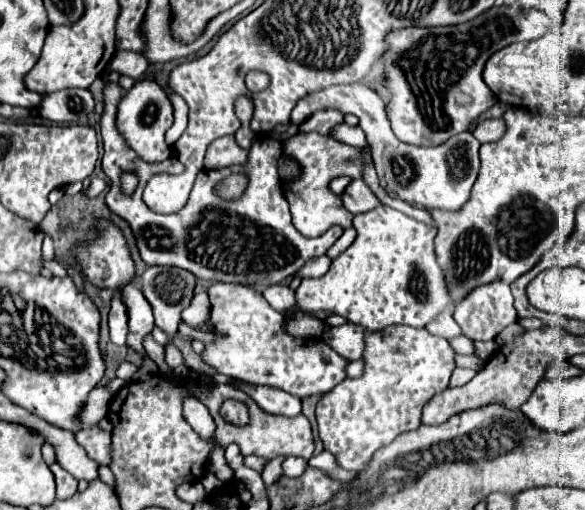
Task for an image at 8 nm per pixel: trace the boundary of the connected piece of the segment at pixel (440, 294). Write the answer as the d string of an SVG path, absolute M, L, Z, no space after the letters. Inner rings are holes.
M384 204L356 214L354 228L358 232L354 244L332 260L330 270L322 278L304 278L296 288L300 310L340 314L370 330L390 324L424 328L452 302L434 254L434 228Z

